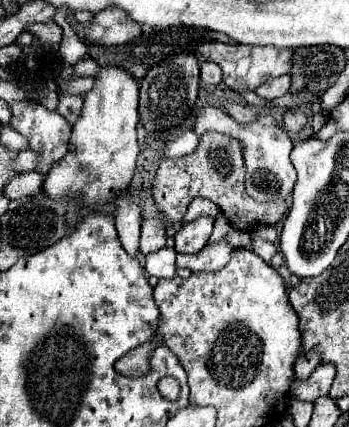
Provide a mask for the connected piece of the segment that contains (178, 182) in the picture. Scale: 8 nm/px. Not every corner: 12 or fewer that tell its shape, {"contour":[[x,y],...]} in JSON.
{"contour":[[205,133],[191,155],[161,159],[153,201],[181,221],[195,197],[239,231],[275,225],[287,203],[245,191],[239,139]]}

